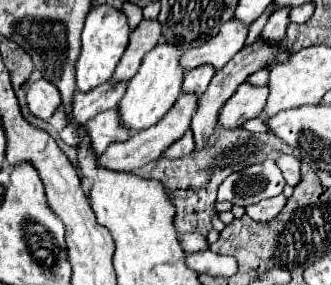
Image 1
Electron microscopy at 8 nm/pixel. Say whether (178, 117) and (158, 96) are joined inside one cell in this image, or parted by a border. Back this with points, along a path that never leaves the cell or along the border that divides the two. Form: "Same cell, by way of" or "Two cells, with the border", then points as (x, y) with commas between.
Two cells, with the border (132, 133), (137, 133), (157, 125), (165, 117), (165, 114), (168, 114), (169, 110), (172, 110), (172, 107), (176, 105), (182, 93)

